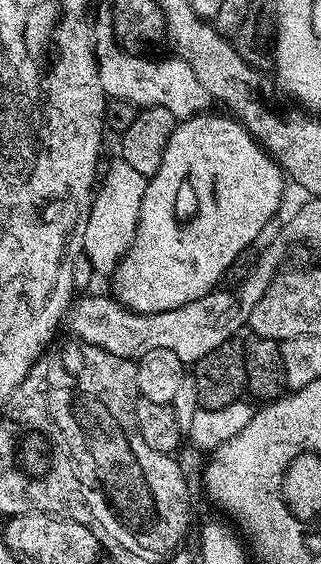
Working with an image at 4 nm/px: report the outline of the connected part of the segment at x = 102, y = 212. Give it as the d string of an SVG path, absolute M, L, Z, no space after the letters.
M115 160L108 166L108 171L103 171L98 189L95 191L90 216L86 220L84 233L84 249L95 273L102 276L111 276L116 271L116 265L130 248L136 235L138 212L142 208L142 196L146 196L148 178L142 173L130 168L122 160Z

